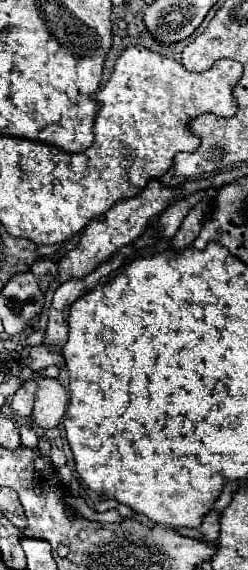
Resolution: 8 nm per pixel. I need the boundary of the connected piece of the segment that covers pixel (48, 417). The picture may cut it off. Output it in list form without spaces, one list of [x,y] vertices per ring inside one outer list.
[[[37,379],[37,393],[35,393],[35,405],[31,413],[31,421],[41,431],[55,429],[61,423],[61,417],[67,409],[67,391],[61,387],[57,379]]]

